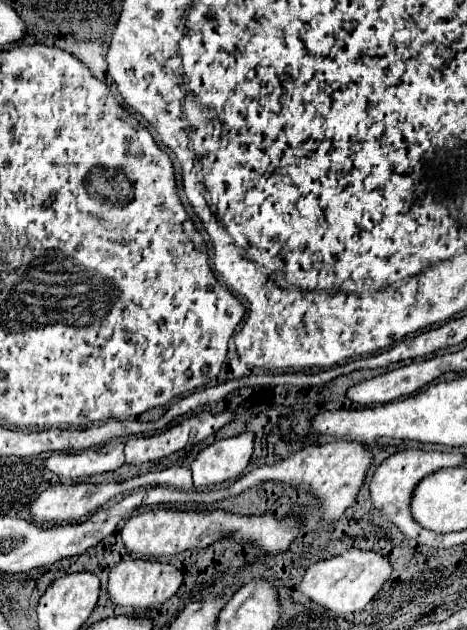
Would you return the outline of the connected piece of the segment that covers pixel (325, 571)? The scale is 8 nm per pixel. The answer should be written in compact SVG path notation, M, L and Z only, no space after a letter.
M351 549L347 553L335 555L331 559L321 559L319 563L311 565L303 577L301 591L315 603L333 609L335 613L355 613L363 611L365 605L375 597L375 593L379 593L379 589L391 577L391 571L393 567L385 555L379 555L375 551Z

